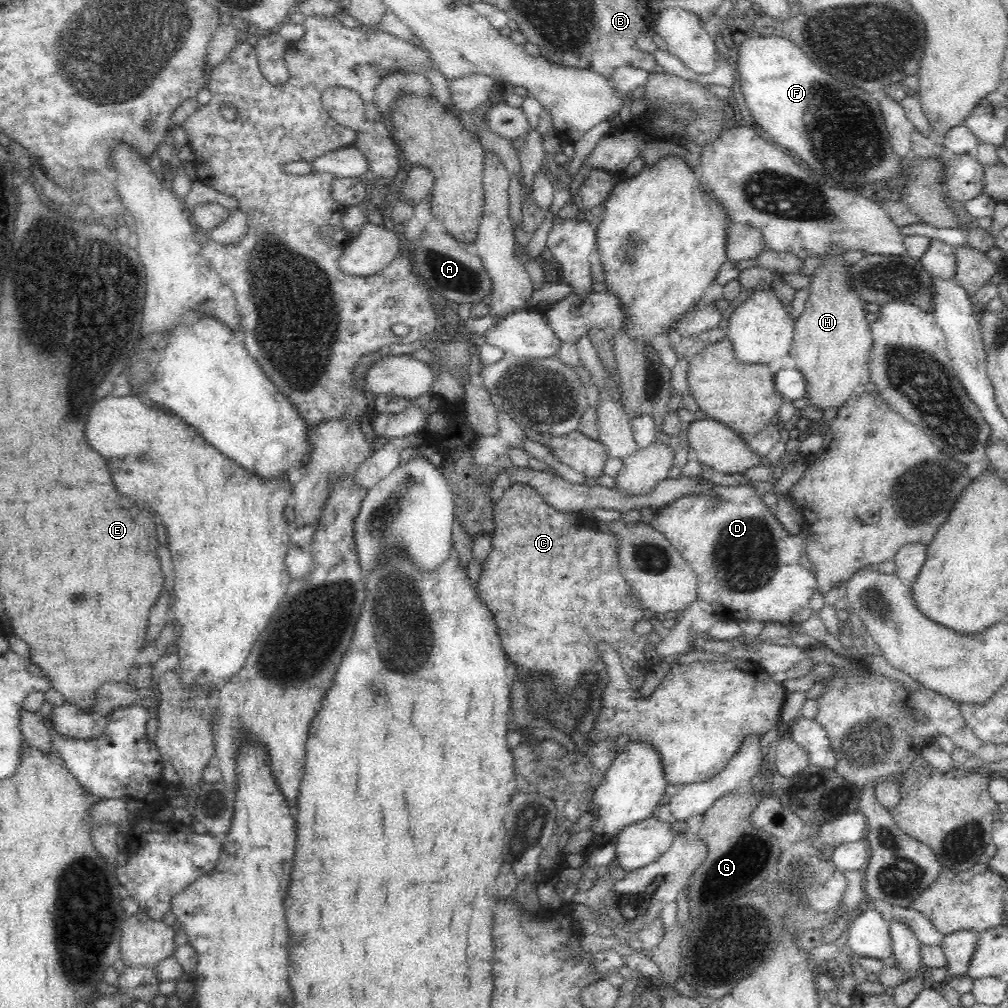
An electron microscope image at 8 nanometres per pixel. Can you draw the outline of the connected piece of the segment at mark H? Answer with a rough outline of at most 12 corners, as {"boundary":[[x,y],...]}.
{"boundary":[[841,250],[812,274],[790,356],[824,414],[872,384]]}

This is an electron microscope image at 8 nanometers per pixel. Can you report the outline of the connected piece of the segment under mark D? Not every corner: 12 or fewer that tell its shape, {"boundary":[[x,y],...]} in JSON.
{"boundary":[[750,482],[712,484],[648,524],[724,618],[814,613],[803,533]]}

